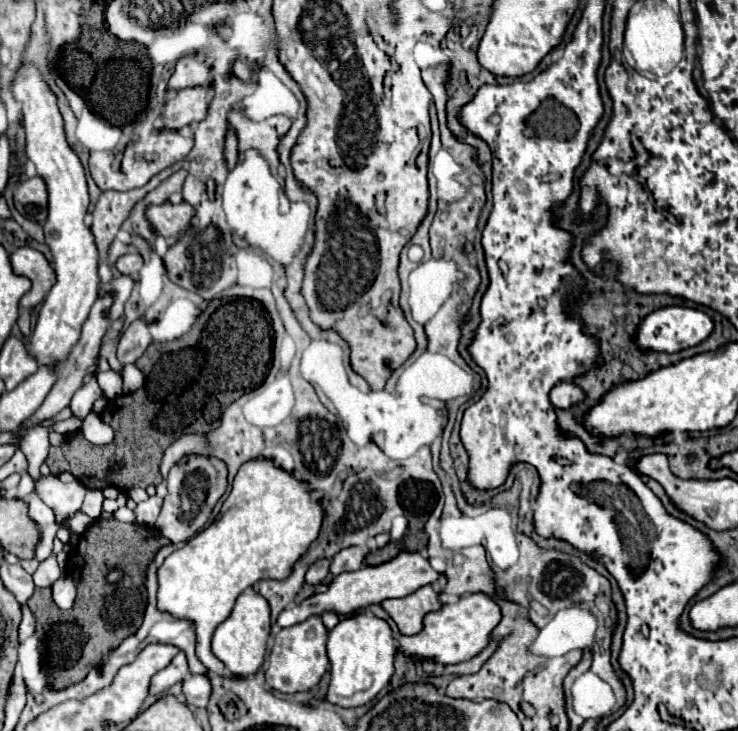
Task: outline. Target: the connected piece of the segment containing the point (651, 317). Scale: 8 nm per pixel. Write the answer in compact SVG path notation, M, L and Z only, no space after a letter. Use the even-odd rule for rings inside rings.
M666 306L660 308L652 314L648 314L644 318L644 322L640 324L638 332L636 332L636 344L642 350L658 350L658 352L678 352L682 348L688 346L696 346L702 340L706 340L710 336L710 332L714 330L714 322L708 314L704 314L702 310L696 308L684 308L684 306Z

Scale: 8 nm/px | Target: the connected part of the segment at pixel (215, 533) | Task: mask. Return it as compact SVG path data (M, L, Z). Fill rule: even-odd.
M252 458L240 466L218 518L210 526L207 525L208 518L198 536L186 540L184 548L172 552L164 560L162 568L158 570L158 608L176 618L188 618L196 624L196 654L208 672L226 676L226 666L210 650L210 636L214 634L216 626L228 618L236 598L246 588L258 584L258 580L286 580L286 576L290 576L290 568L294 568L294 564L302 558L302 552L306 552L306 548L318 538L322 516L326 516L326 512L318 500L312 500L310 484L298 480L292 472L278 468L270 458Z

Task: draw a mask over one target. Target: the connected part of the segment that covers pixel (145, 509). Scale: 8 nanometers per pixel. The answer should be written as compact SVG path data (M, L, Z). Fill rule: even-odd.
M150 496L146 502L140 502L136 508L136 524L154 524L162 510L162 498Z

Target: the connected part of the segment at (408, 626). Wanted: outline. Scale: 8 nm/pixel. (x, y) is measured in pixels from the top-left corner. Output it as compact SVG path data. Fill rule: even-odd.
M424 586L410 596L384 600L382 608L398 624L402 634L418 634L422 632L424 616L440 610L442 602L440 602L440 594L432 586Z

